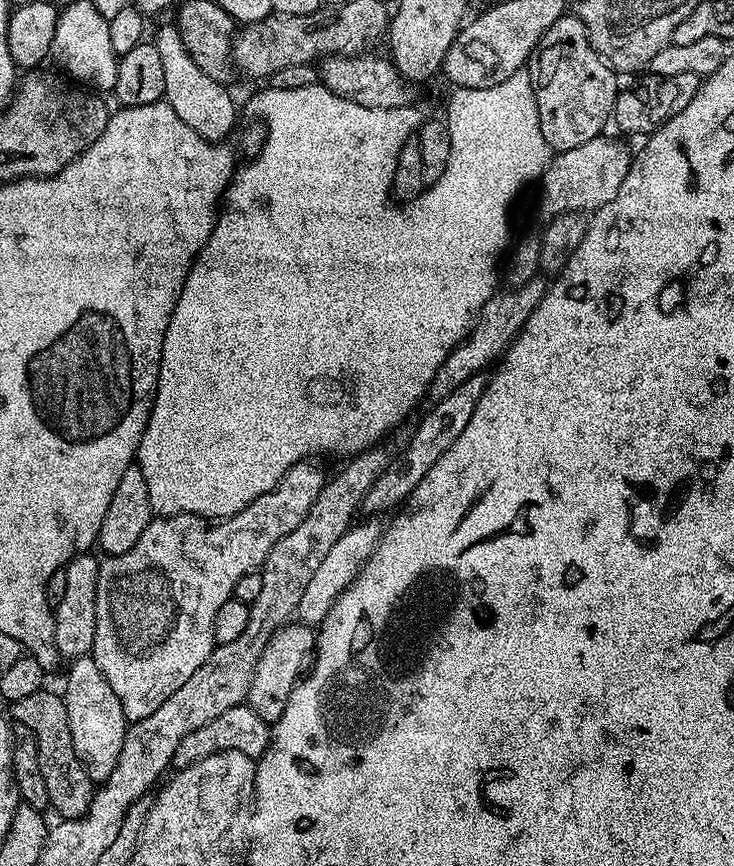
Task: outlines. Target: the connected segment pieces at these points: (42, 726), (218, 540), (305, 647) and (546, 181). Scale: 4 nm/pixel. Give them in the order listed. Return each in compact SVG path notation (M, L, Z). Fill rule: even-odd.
M43 688L27 698L13 701L11 717L15 723L22 724L35 735L39 746L39 765L45 779L49 807L56 810L61 819L76 820L89 809L95 792L94 782L86 774L74 753L74 742L70 735L69 714L63 697L56 691Z
M311 459L299 460L269 492L254 498L254 502L250 502L238 514L217 519L215 522L189 512L183 512L177 516L154 518L148 523L146 530L142 530L142 538L138 538L138 542L134 542L134 546L130 546L126 554L100 560L96 587L96 625L90 654L98 662L98 670L102 670L102 674L106 676L106 682L110 682L110 690L118 694L118 702L122 702L124 716L129 722L154 714L154 710L158 710L158 706L162 706L162 702L166 702L166 698L170 698L170 694L174 694L174 690L178 690L178 686L182 686L182 682L186 682L186 678L190 678L190 674L194 674L194 670L198 670L198 666L202 666L202 662L210 658L213 648L217 645L214 638L214 614L218 614L218 606L222 606L222 602L233 599L232 591L234 586L238 586L238 578L242 578L242 574L250 574L263 568L264 560L274 545L282 538L286 538L286 534L290 534L290 530L294 530L298 522L306 518L306 514L310 514L310 506L314 506L314 498L318 498L318 494L324 488L325 479L326 473L316 465L316 462Z
M289 622L283 624L273 634L270 642L266 642L252 671L246 703L254 710L254 714L258 714L258 718L262 718L269 726L275 724L278 718L282 718L282 710L286 710L286 702L290 698L292 689L301 679L306 665L313 659L317 635L317 629L311 624ZM304 663L306 663L305 668Z
M598 134L582 146L574 146L557 151L548 161L543 176L538 181L540 187L540 212L544 218L561 216L567 212L591 214L597 208L606 206L618 194L618 186L626 179L634 156L620 140L609 134Z

